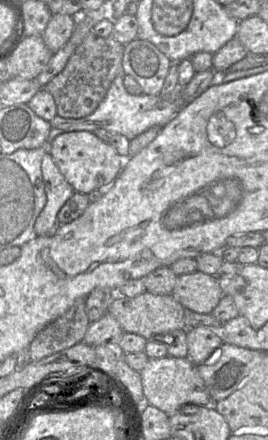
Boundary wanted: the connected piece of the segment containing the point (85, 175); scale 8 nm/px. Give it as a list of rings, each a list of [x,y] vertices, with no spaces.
[[[65,132],[48,144],[48,152],[66,181],[75,192],[88,195],[93,190],[105,190],[119,175],[125,159],[109,143],[98,138],[93,132]]]

